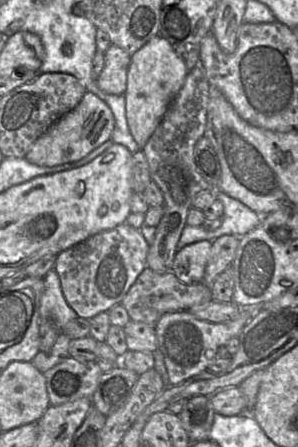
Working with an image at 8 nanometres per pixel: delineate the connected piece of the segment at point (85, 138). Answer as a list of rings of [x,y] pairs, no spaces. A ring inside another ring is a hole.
[[[91,92],[78,105],[54,122],[31,146],[25,159],[38,166],[58,166],[76,162],[110,139],[115,119],[109,106]]]

